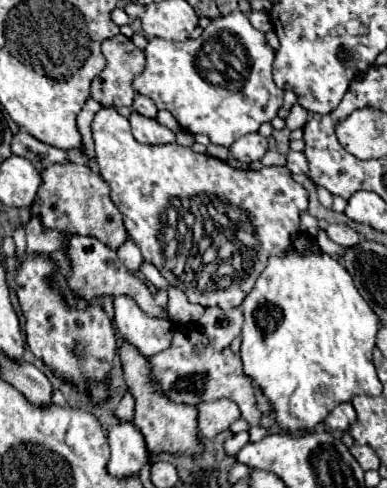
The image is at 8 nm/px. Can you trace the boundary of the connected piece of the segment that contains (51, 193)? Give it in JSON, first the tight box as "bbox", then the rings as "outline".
{"bbox":[30,163,128,249],"outline":[[[66,163],[66,165],[48,167],[42,173],[42,185],[36,193],[30,213],[40,215],[42,225],[48,229],[56,229],[60,233],[96,237],[100,243],[108,245],[110,249],[118,249],[128,239],[124,217],[110,199],[110,187],[88,165]]]}

